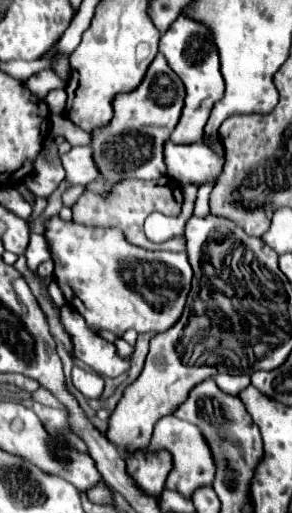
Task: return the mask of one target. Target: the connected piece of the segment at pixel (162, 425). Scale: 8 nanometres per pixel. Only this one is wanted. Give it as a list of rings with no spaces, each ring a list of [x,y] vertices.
[[[167,415],[165,419],[159,419],[153,431],[153,439],[151,445],[147,447],[149,451],[157,451],[157,449],[167,449],[173,455],[173,471],[167,477],[165,487],[175,489],[179,493],[183,493],[185,497],[189,497],[197,487],[203,485],[211,485],[213,483],[213,471],[215,471],[215,463],[211,457],[211,449],[205,441],[205,437],[201,435],[201,431],[191,425],[185,423],[173,415]]]

